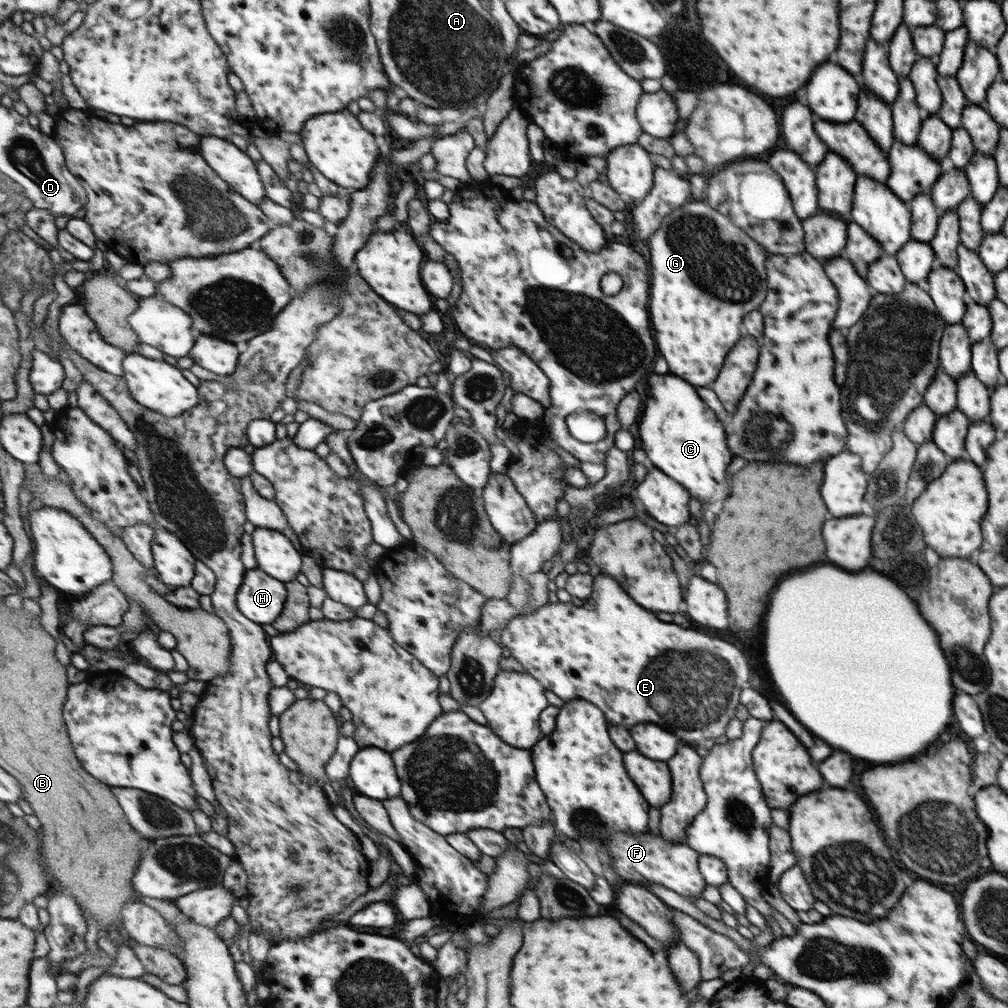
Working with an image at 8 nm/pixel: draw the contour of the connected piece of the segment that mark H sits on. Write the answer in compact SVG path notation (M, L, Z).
M248 569L238 594L241 612L259 624L274 624L288 599L286 583L264 570Z

